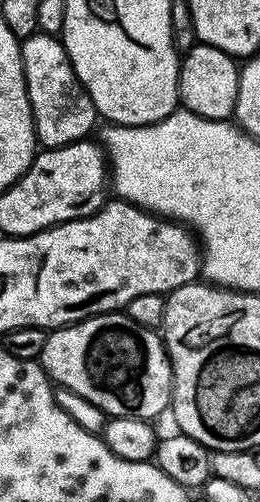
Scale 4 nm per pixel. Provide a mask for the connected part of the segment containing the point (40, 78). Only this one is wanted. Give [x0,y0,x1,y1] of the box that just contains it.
[20,34,98,148]

